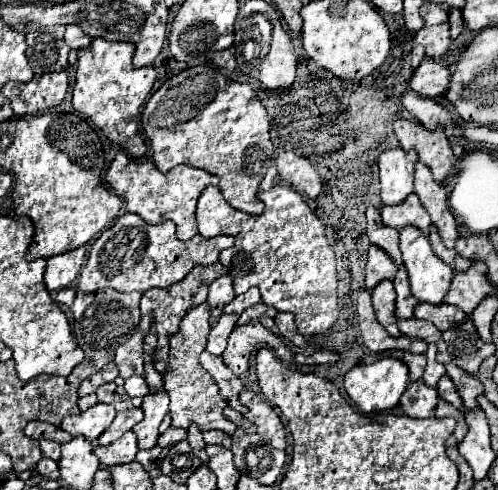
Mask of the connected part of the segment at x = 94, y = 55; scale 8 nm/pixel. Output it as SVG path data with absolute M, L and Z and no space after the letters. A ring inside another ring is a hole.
M94 38L90 48L78 50L76 84L72 92L74 110L88 116L112 142L122 146L140 142L140 112L156 82L156 70L152 66L134 68L132 56L134 44L130 42L106 42L102 38Z

